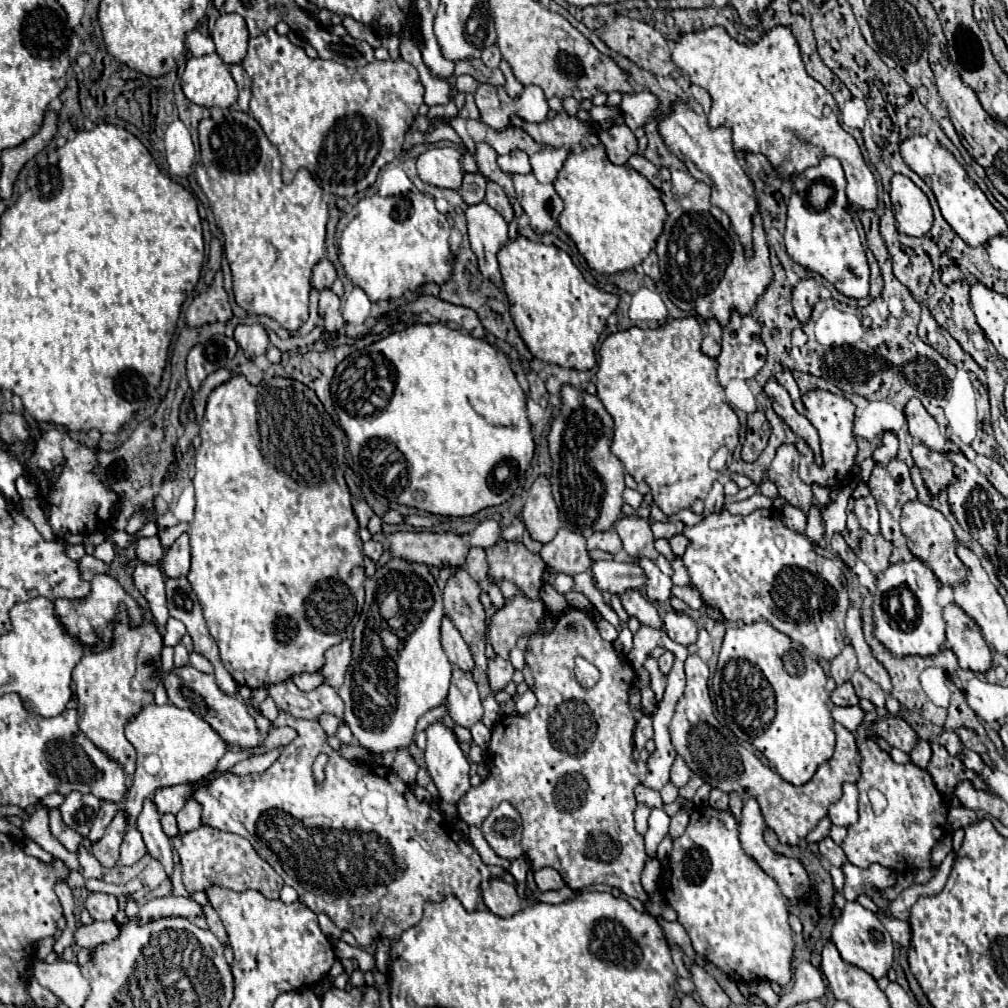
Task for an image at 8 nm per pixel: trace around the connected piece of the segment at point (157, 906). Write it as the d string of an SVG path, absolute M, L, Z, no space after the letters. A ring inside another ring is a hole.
M163 897L163 899L153 899L147 905L143 905L139 909L139 913L135 915L135 919L139 923L147 923L151 919L157 917L187 917L187 919L195 919L201 915L201 905L195 903L191 897Z

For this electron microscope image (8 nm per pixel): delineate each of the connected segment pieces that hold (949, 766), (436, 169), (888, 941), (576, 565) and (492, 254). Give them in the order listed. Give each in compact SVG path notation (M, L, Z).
M931 743L931 749L933 749L933 755L931 755L931 761L927 765L927 773L933 777L935 787L939 789L941 795L949 797L953 793L955 785L961 781L971 781L975 789L989 789L987 783L975 771L969 771L961 763L959 757L949 755L943 745Z
M431 147L417 159L417 173L429 185L459 191L465 175L461 159L463 155L455 147Z
M847 901L841 919L833 927L833 943L839 949L843 961L867 971L875 981L887 975L887 971L893 967L894 942L889 931L881 925L881 921L875 917L873 911L867 911L857 901Z
M559 529L555 539L543 545L541 559L557 573L565 575L577 575L581 571L587 571L591 565L585 537L569 529Z
M487 203L471 205L465 211L471 249L479 259L479 271L495 283L495 287L503 287L503 279L497 267L497 253L503 245L509 243L507 223L505 219L493 211Z

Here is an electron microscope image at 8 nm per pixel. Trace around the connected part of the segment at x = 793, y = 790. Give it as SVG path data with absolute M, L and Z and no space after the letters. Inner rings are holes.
M689 655L685 661L685 675L687 685L685 693L677 703L675 715L669 725L671 743L675 753L685 761L685 765L699 775L711 787L717 787L725 793L739 793L743 799L755 797L763 811L765 823L773 829L783 845L799 845L805 841L807 833L815 829L815 825L827 815L829 807L839 801L841 785L845 781L857 783L859 781L859 763L857 763L857 745L851 731L843 725L835 723L833 731L837 737L833 757L823 763L813 779L801 787L795 787L779 777L773 769L763 765L753 751L747 751L731 737L723 733L721 723L713 715L713 703L709 697L709 668L707 663L695 655Z

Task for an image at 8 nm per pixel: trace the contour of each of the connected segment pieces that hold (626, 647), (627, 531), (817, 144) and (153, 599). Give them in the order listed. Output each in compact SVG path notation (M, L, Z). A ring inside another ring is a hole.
M625 625L623 627L623 636L618 636L618 638L613 642L614 648L622 648L615 650L624 657L626 657L632 648L632 644L633 634L629 630L628 626Z
M621 517L615 523L615 529L617 529L623 549L629 557L649 557L651 561L657 561L659 553L655 549L655 537L651 533L647 519Z
M711 27L705 31L693 31L693 33L681 33L675 49L673 49L673 61L675 65L689 75L689 79L707 89L713 105L709 113L709 125L725 125L733 133L733 147L749 153L763 153L771 165L775 165L775 171L783 179L791 179L793 175L803 173L809 165L817 165L819 157L831 155L841 161L845 179L847 179L847 197L853 205L859 209L875 209L877 207L877 183L867 167L861 149L857 141L839 125L839 107L835 109L835 99L833 95L813 77L807 75L805 65L801 61L801 53L797 47L797 41L791 33L791 29L771 29L771 33L765 33L759 43L751 45L741 45L723 27ZM831 107L831 115L825 117L823 109Z
M137 563L135 573L133 573L137 589L147 597L155 623L165 625L169 619L167 613L167 601L165 601L165 575L157 565L147 565L147 563Z

